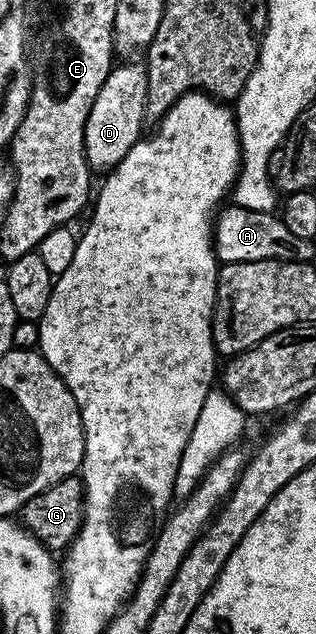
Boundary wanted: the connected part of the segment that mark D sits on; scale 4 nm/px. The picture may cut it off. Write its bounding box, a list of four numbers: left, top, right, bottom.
[83,59,147,175]

